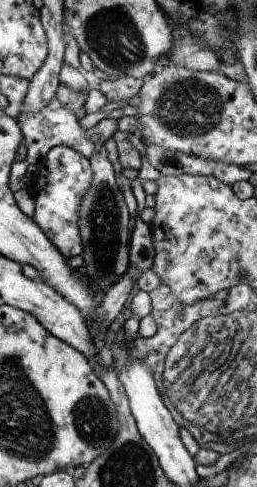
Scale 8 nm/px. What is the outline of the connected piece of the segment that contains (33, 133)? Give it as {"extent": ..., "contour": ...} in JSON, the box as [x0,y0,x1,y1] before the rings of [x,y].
{"extent":[17,107,94,169],"contour":[[[47,107],[38,113],[21,113],[17,117],[17,122],[20,123],[21,128],[24,130],[25,146],[28,154],[26,161],[32,169],[37,165],[41,165],[45,155],[57,145],[65,145],[75,149],[88,159],[90,159],[91,155],[94,155],[94,144],[88,139],[86,132],[79,125],[75,113],[65,107],[56,110]]]}

